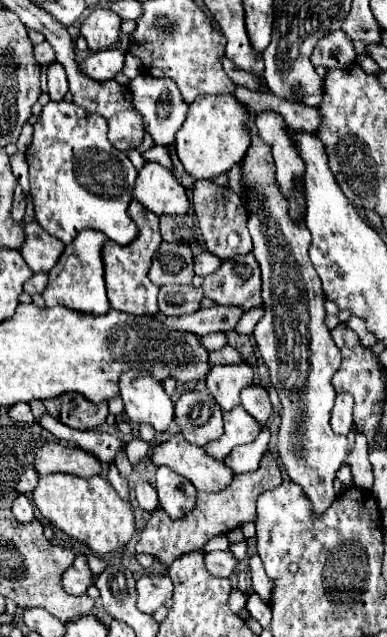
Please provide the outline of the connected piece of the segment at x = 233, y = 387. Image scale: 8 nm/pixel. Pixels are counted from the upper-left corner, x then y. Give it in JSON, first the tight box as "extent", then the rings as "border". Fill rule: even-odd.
{"extent":[206,364,252,412],"border":[[[248,364],[234,366],[214,366],[206,386],[212,392],[214,400],[220,404],[222,412],[230,412],[240,404],[240,392],[252,386],[252,368]]]}

